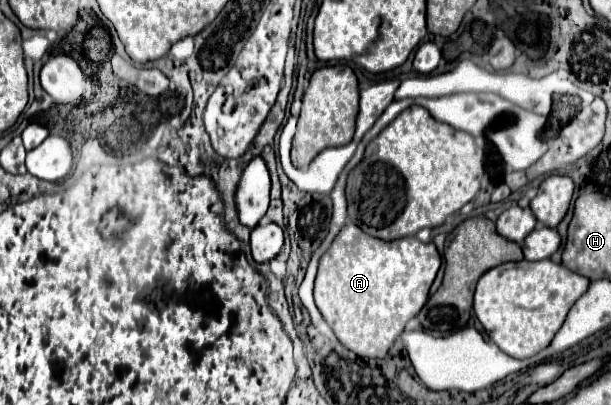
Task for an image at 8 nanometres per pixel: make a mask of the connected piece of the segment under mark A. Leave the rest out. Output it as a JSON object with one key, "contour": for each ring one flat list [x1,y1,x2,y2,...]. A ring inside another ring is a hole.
{"contour":[[348,223,320,259,314,299,346,349,358,357,384,359,406,323,424,307,440,265,434,243,422,243,416,237,382,241]]}

